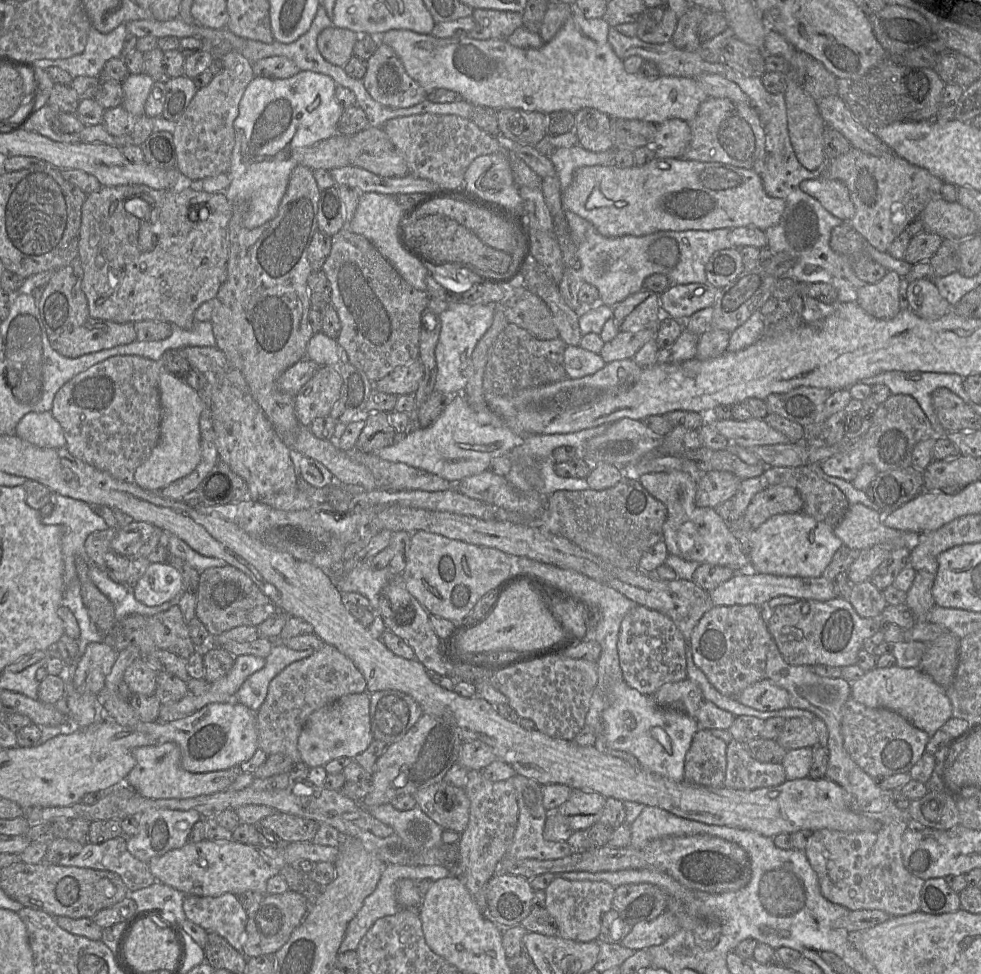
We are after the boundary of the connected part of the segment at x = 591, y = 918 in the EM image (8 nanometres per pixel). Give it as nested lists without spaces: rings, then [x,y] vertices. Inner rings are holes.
[[[555,878],[545,889],[545,908],[557,924],[557,936],[576,942],[598,940],[603,914],[612,909],[615,888],[602,881],[571,881]]]

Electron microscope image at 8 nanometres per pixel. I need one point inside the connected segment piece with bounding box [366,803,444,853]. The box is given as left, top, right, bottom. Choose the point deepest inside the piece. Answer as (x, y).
(418, 832)

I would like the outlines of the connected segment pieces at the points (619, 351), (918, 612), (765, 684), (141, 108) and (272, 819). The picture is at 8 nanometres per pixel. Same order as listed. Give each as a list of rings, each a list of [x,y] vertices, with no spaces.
[[[657,326],[638,331],[619,332],[611,341],[604,343],[599,355],[606,363],[632,359],[643,345],[653,338],[656,339],[656,332]]]
[[[918,571],[914,581],[907,591],[906,605],[911,609],[915,624],[928,622],[928,614],[935,606],[932,595],[932,587],[935,575],[927,571]]]
[[[766,678],[747,687],[735,698],[739,703],[759,711],[789,707],[788,692]]]
[[[146,73],[129,75],[122,82],[124,109],[136,116],[145,115],[145,104],[153,85],[154,80]]]
[[[279,811],[263,818],[259,823],[289,843],[312,841],[320,824],[312,819]]]

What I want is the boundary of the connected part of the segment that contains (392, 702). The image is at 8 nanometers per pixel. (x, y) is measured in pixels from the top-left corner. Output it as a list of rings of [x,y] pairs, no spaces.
[[[397,690],[370,693],[370,724],[375,740],[391,744],[402,738],[423,711],[409,695]]]

